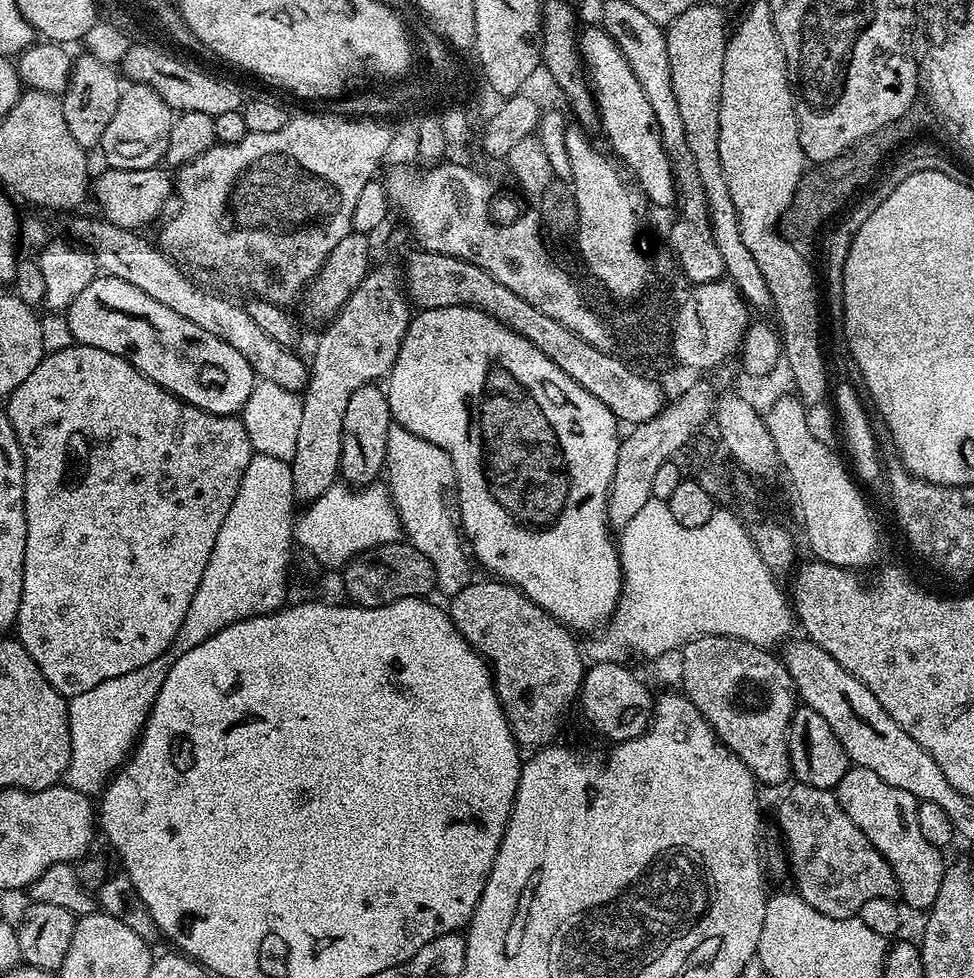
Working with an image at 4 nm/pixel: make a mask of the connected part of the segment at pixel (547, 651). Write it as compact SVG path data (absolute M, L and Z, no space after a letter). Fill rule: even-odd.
M495 578L477 579L466 590L451 597L446 611L454 626L467 644L480 653L494 673L496 697L504 707L504 717L512 731L517 745L524 750L539 750L549 747L560 732L560 715L567 700L575 701L580 694L580 684L584 680L586 660L576 645L577 637L560 624L546 610L542 610L533 600L526 598L510 584Z

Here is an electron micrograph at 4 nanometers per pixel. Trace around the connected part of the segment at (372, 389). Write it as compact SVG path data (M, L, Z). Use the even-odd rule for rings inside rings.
M375 383L354 390L346 406L346 418L342 418L342 454L340 455L340 476L349 485L365 486L373 483L385 471L388 430L393 427L392 411L383 387Z

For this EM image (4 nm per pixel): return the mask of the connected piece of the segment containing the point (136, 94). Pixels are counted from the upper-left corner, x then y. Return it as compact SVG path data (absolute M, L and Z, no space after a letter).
M129 83L120 93L118 110L106 126L98 145L104 151L104 164L118 170L146 170L157 167L166 154L166 142L170 142L170 130L174 113L172 108L162 102L162 98L150 86Z

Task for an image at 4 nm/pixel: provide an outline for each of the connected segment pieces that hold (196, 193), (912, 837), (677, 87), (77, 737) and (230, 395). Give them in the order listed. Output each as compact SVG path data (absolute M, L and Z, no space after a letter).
M334 114L334 116L293 115L286 122L286 126L282 126L282 130L274 130L274 134L249 132L248 135L233 144L219 142L213 144L210 150L206 150L190 163L179 165L174 176L176 213L168 221L165 219L159 225L159 228L161 227L160 242L158 240L159 251L163 252L173 264L179 264L185 272L189 274L201 272L202 275L209 276L214 283L221 284L221 286L216 285L221 289L233 288L236 292L249 292L247 294L249 297L265 300L270 304L289 306L288 304L294 303L296 299L297 303L301 299L302 293L320 272L320 268L326 262L331 251L338 245L338 242L353 231L352 219L362 188L377 175L376 171L379 170L380 163L383 162L384 155L387 154L388 147L392 144L392 132L384 124L387 123L376 118L345 118L340 114Z
M855 766L849 767L847 774L836 783L834 791L836 801L842 810L846 810L850 822L854 822L854 826L858 826L858 830L870 838L878 854L886 858L900 887L899 899L912 908L931 909L934 898L938 898L938 889L942 886L946 859L941 849L926 842L918 826L918 802L914 794L906 794L906 790L890 786L890 782L882 782L874 770Z
M697 2L686 10L686 14L678 14L674 23L666 28L666 54L670 54L670 82L674 86L674 98L678 98L678 114L682 114L682 126L686 129L686 143L690 146L690 152L694 155L700 180L707 196L708 210L710 212L711 231L714 242L720 251L724 261L725 275L731 283L740 291L746 304L759 317L768 318L775 313L773 298L758 267L753 254L742 242L740 224L737 222L737 211L734 202L731 201L730 190L726 184L726 178L719 157L719 99L722 96L722 72L723 60L726 58L726 48L729 33L724 32L724 12L716 4L704 4Z
M158 659L138 670L130 670L130 674L118 674L118 678L98 682L94 690L86 690L86 694L78 694L68 700L72 757L66 773L67 787L76 792L96 794L113 774L120 771L144 730L144 723L167 673L168 664Z
M96 275L68 307L67 316L68 332L76 344L118 354L150 382L203 412L236 416L256 385L258 377L250 362L234 346L226 346L222 338L206 334L202 326L178 318L174 310L162 306L162 302L154 302L150 294L142 294L142 290L117 276Z

